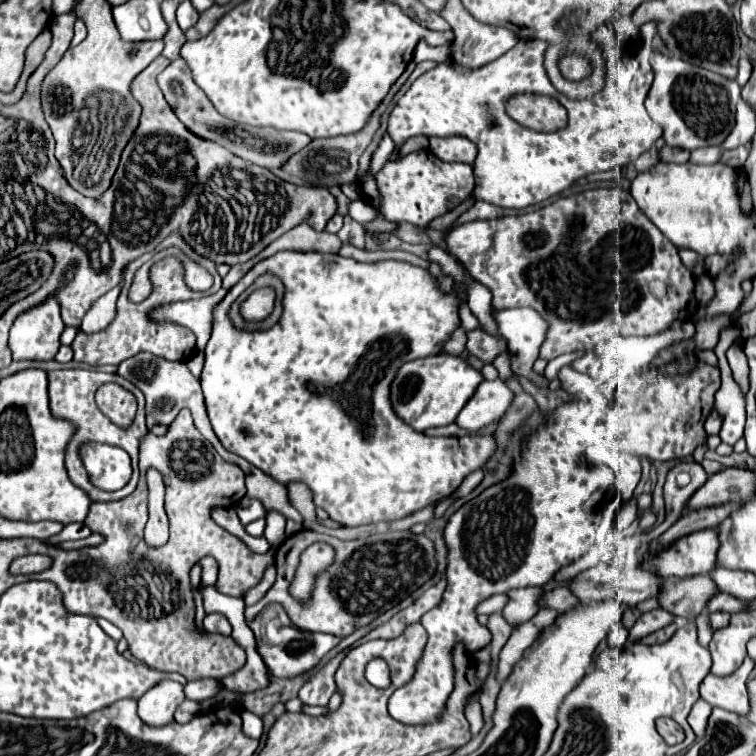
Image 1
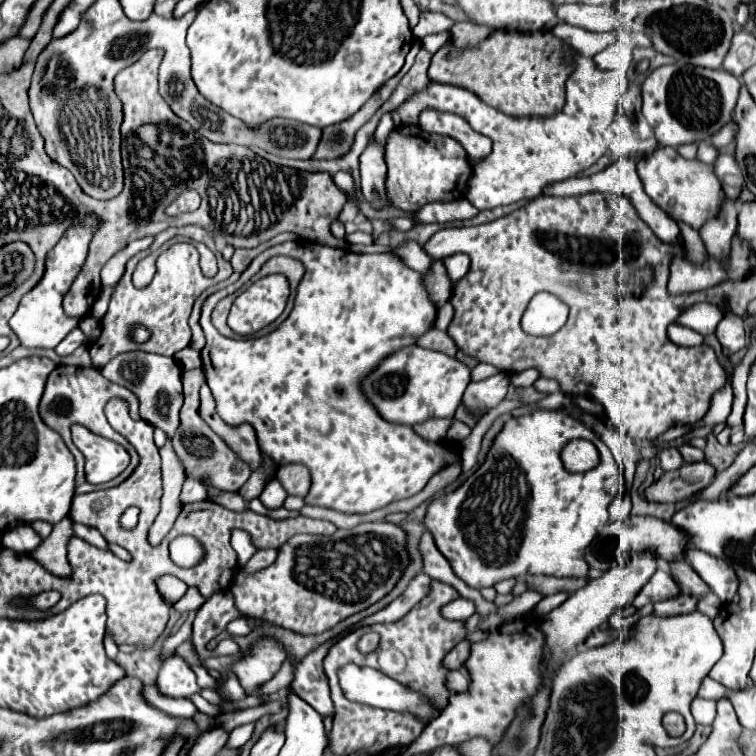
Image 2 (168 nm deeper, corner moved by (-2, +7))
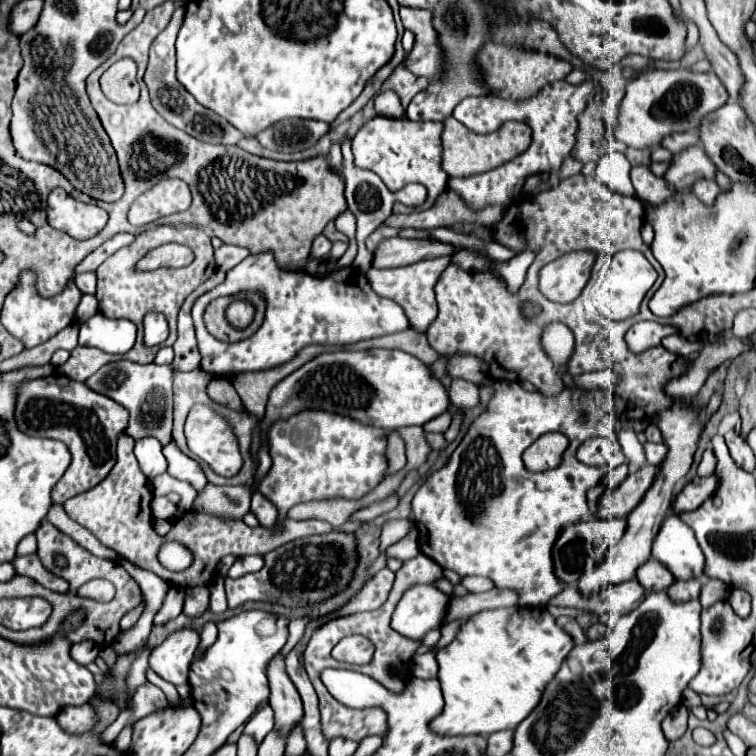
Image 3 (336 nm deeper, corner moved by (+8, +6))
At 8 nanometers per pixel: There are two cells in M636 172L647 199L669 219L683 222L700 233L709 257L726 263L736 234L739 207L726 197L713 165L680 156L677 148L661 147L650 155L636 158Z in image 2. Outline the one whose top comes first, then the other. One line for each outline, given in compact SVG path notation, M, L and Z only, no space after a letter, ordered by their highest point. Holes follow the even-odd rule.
M661 147L650 155L636 158L636 172L647 199L664 211L669 219L683 222L700 232L709 220L723 213L726 194L716 177L713 165L680 156L677 148Z
M726 197L721 217L709 220L700 230L700 238L712 259L724 263L729 260L732 238L736 234L738 212L738 204Z

